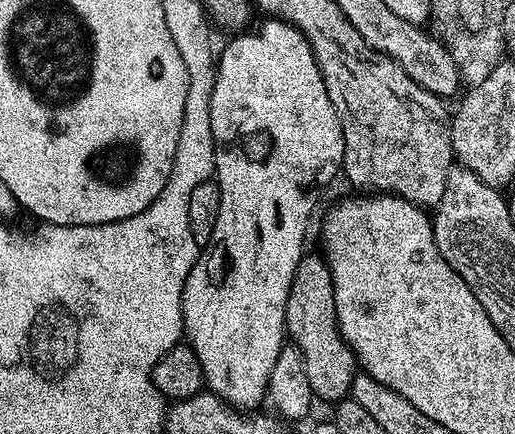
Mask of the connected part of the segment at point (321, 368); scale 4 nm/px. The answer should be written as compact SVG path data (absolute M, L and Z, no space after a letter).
M302 256L287 295L285 331L288 340L296 345L313 388L314 398L330 403L344 401L350 396L353 378L359 366L351 347L343 339L335 311L335 287L324 256Z

